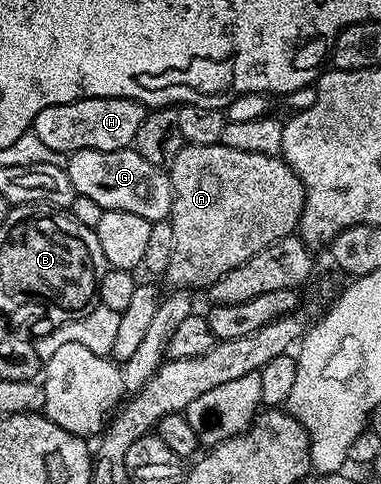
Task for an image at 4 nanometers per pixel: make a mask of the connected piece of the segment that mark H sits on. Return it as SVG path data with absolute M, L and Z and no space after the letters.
M82 97L80 101L45 107L37 115L33 132L45 147L68 155L92 149L93 151L117 151L126 149L134 142L137 127L141 127L145 107L128 97Z

